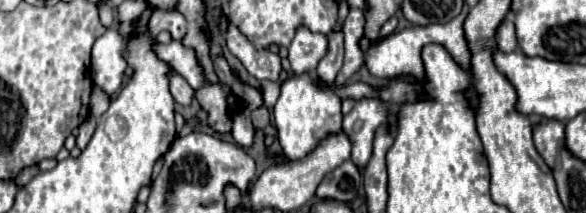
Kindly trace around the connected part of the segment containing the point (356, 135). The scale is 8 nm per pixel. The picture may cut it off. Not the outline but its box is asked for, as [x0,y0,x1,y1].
[344,98,388,168]

